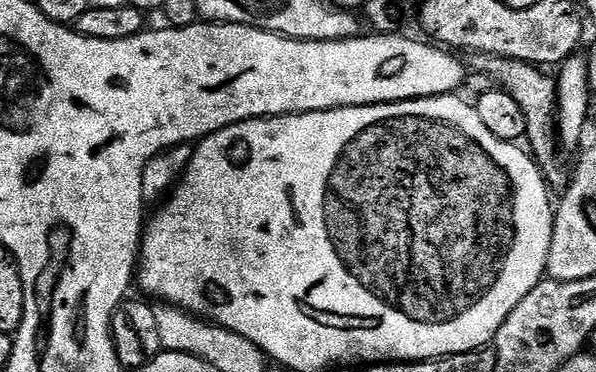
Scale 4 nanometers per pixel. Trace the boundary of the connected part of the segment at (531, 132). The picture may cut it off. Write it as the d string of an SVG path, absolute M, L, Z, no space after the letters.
M472 54L470 59L478 74L485 75L488 79L494 81L502 90L511 94L513 101L517 101L517 105L521 105L521 113L525 113L525 121L527 122L525 143L530 154L539 164L543 177L547 180L548 188L552 192L566 192L573 175L569 167L563 164L562 157L559 156L561 144L557 138L556 80L552 76L550 79L543 72L546 70L540 69L534 63L522 63L516 59L502 59L496 55Z

